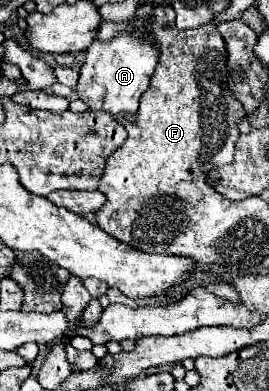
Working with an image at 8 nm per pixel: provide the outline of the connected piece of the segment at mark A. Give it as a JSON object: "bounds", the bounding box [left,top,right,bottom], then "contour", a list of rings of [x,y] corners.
{"bounds":[77,19,159,123],"contour":[[[141,19],[133,25],[131,31],[117,35],[113,41],[93,41],[87,49],[87,59],[81,67],[81,75],[77,81],[77,95],[89,107],[89,111],[107,111],[113,117],[123,115],[125,121],[135,123],[135,113],[139,109],[139,97],[149,85],[149,79],[155,71],[159,51],[153,47],[151,39],[139,39],[133,31],[143,31],[147,19]]]}

